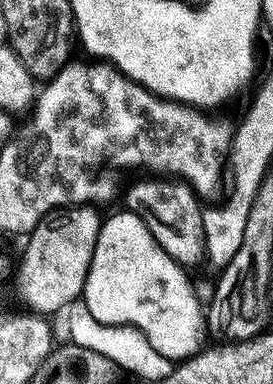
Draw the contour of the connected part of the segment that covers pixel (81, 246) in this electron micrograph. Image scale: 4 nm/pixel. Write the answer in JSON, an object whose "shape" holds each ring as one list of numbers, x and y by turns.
{"shape":[[68,205,54,209,37,222,27,241,27,258,23,261,23,289,32,310,40,315,52,315,66,305,78,302,87,282,87,272,97,247,101,224,98,208]]}

